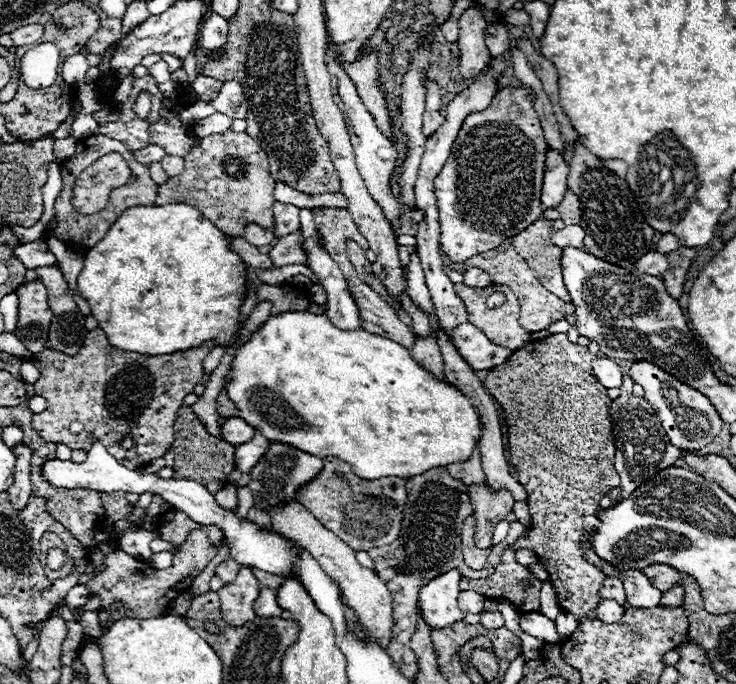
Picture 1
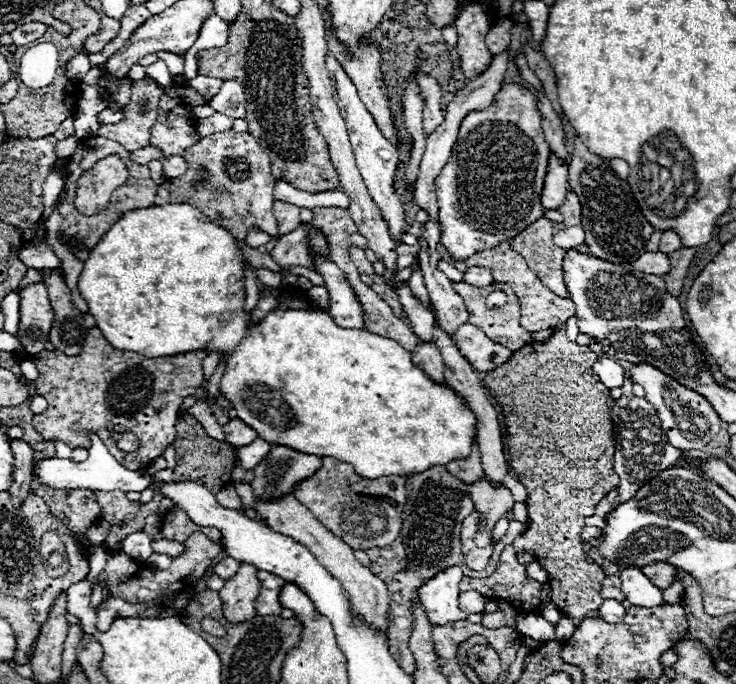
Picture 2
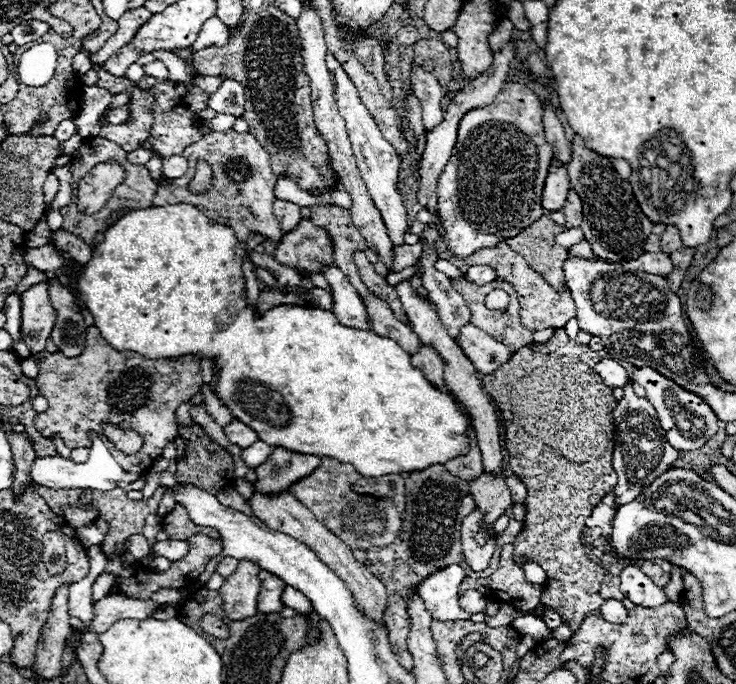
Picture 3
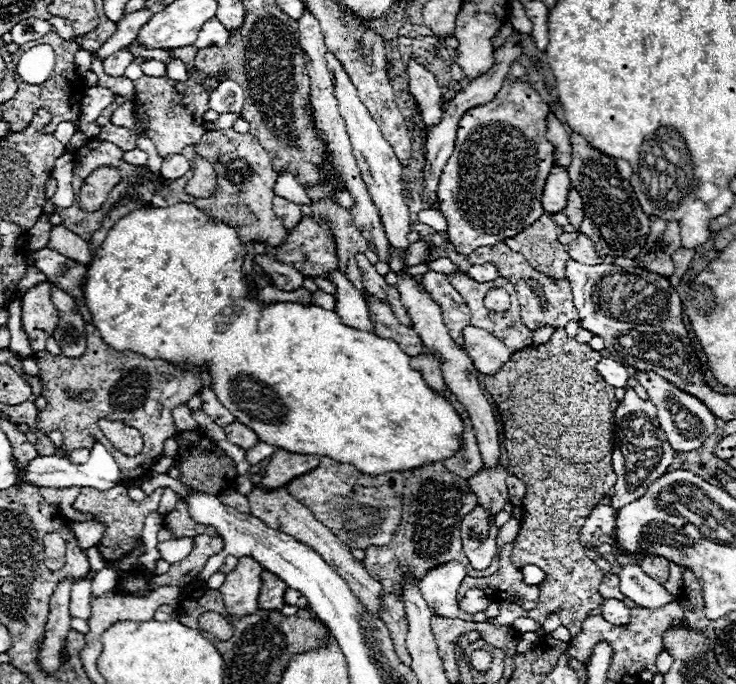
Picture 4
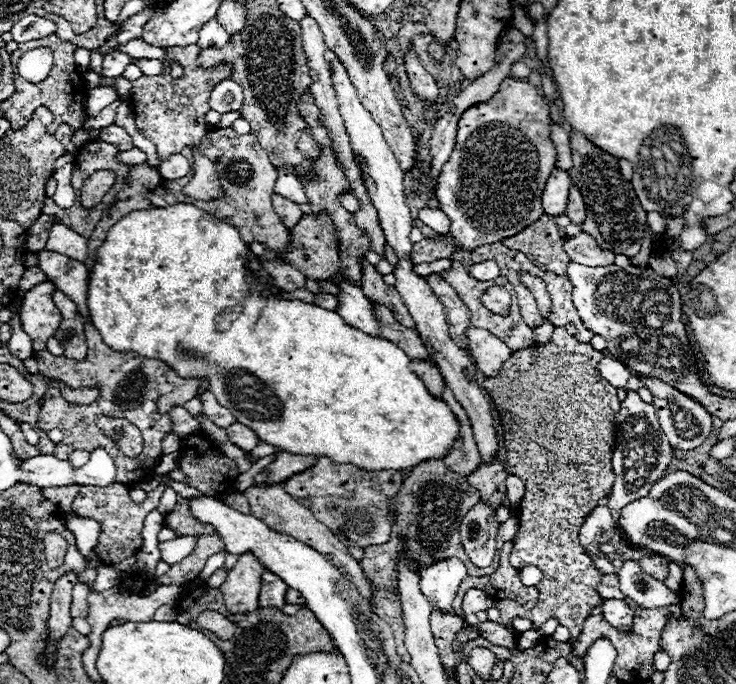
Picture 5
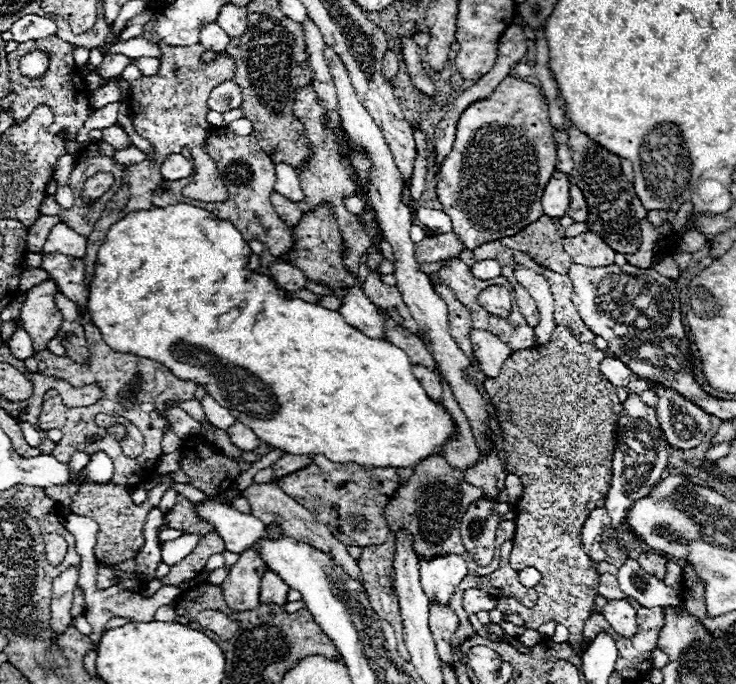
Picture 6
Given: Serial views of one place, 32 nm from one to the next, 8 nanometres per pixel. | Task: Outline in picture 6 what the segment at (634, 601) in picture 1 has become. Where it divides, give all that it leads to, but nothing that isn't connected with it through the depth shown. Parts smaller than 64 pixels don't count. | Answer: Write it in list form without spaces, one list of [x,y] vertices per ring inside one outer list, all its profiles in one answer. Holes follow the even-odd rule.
[[[628,558],[620,566],[616,576],[618,576],[620,588],[628,596],[636,598],[646,608],[656,608],[656,606],[666,606],[666,604],[670,604],[670,606],[682,604],[679,589],[674,590],[674,588],[666,586],[662,580],[658,580],[656,576],[644,572],[634,558]]]

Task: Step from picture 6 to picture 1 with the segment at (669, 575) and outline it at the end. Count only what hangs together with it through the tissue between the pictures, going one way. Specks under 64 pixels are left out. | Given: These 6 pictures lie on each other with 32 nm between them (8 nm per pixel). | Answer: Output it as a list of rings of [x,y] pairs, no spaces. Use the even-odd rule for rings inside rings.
[[[676,584],[668,592],[664,592],[660,606],[682,606],[682,600],[684,600],[684,590],[680,584]]]

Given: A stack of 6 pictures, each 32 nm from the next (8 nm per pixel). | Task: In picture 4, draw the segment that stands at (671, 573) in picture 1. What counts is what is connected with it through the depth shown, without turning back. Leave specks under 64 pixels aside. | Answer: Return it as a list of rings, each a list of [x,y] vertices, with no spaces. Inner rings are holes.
[[[646,556],[646,558],[640,560],[640,568],[648,576],[654,576],[654,580],[658,580],[660,584],[664,584],[668,580],[670,562],[666,558],[660,558],[660,556]]]

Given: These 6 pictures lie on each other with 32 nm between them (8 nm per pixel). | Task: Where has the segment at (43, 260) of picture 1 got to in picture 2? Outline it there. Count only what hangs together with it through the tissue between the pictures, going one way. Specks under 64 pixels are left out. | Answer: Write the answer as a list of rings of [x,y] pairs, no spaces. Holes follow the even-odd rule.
[[[26,244],[22,252],[18,252],[18,256],[22,256],[22,262],[28,268],[36,268],[36,270],[60,270],[62,264],[48,244],[38,244],[38,246]]]

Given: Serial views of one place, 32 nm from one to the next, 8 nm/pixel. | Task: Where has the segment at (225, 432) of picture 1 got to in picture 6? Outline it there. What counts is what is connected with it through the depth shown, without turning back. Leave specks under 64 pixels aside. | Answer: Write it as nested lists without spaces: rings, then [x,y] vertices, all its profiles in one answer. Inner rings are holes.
[[[236,422],[226,432],[230,436],[230,442],[234,446],[238,446],[240,450],[254,450],[254,448],[258,448],[262,444],[262,440],[248,426],[244,426],[242,422]]]

